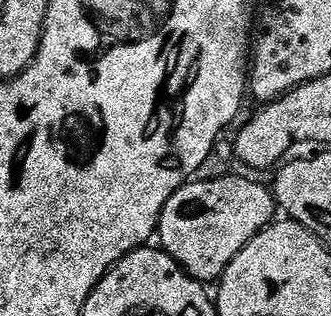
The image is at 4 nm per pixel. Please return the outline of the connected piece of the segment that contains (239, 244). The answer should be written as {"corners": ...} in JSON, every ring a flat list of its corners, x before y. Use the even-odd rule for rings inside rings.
{"corners":[[220,178,219,180,207,180,198,182,190,180,186,186,179,188,161,213,161,224,159,227,159,246,166,250,186,274,197,279,202,284,216,283,224,274,226,266,243,252,243,248,256,236,260,230,265,230,274,221,279,207,274,199,272,189,268,185,260,186,249,178]]}

